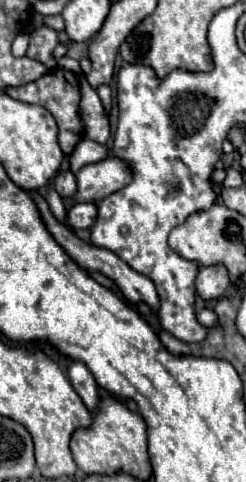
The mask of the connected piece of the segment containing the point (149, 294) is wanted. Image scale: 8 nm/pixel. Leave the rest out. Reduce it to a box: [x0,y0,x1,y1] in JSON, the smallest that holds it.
[32,193,160,311]

